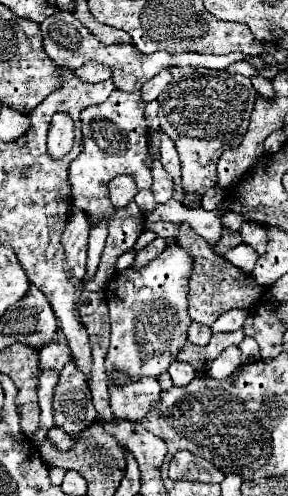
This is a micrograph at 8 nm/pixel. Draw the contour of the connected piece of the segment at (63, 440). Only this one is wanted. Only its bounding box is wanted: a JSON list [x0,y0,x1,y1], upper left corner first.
[47,427,73,449]

